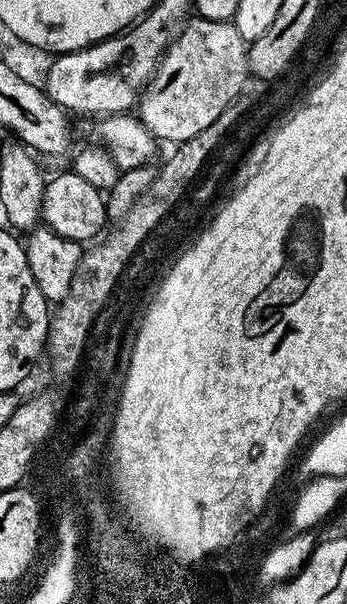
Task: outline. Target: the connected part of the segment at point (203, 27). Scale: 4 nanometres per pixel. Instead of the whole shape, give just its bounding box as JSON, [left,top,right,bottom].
[136,17,250,144]

